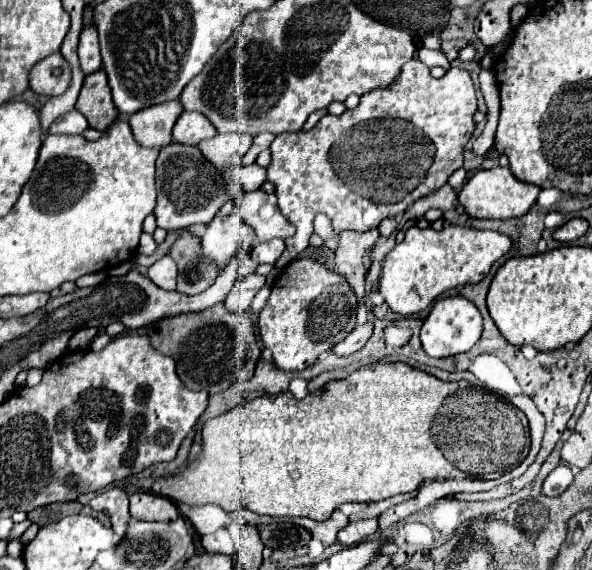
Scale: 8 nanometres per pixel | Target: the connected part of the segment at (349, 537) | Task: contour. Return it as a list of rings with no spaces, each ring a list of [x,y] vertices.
[[[378,519],[354,521],[354,523],[348,523],[344,529],[340,529],[338,543],[342,543],[342,545],[356,545],[356,543],[366,541],[376,531],[378,531]]]

